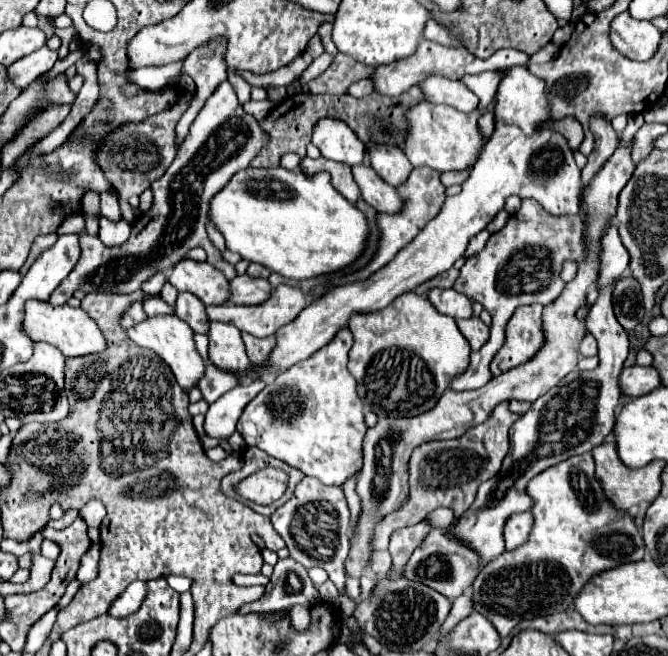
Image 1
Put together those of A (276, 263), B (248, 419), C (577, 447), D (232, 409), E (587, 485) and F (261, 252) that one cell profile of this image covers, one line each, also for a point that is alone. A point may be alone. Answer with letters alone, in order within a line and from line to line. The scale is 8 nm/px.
A F
B
C
D
E

